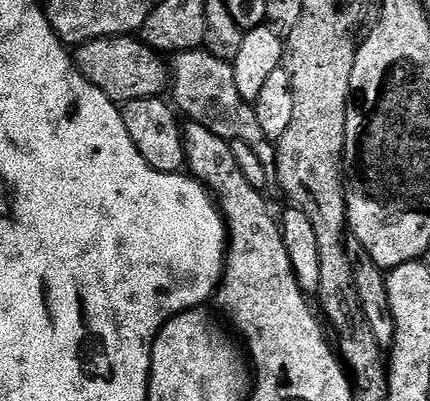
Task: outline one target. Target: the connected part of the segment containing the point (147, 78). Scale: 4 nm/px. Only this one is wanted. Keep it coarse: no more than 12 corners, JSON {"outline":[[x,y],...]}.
{"outline":[[130,35],[90,39],[75,68],[116,105],[162,96],[164,56]]}

